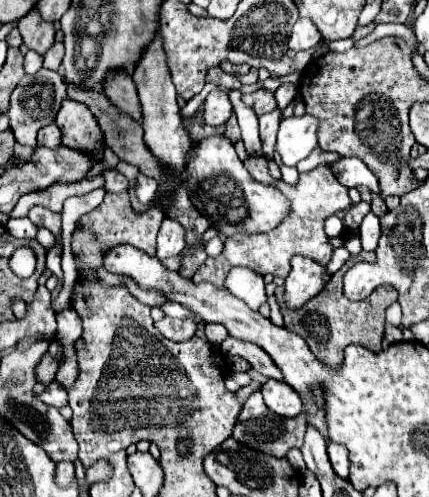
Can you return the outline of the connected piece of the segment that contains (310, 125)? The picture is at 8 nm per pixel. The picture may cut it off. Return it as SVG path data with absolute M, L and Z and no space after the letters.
M310 115L286 117L280 121L276 151L284 165L296 167L298 161L306 159L312 153L312 149L318 145L316 129L318 123Z

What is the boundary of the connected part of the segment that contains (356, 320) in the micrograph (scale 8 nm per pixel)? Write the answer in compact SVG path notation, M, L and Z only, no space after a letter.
M362 251L358 257L350 257L340 268L340 271L336 271L332 275L328 287L322 293L318 293L314 299L310 299L300 311L296 311L296 313L282 311L286 329L290 329L292 333L304 337L304 341L312 349L314 357L320 363L326 363L328 367L338 367L342 363L342 359L344 359L344 349L348 345L352 345L352 343L362 345L362 347L366 347L370 351L376 351L376 353L382 349L384 323L386 323L384 313L386 313L388 305L392 305L398 299L396 289L392 285L380 285L364 301L350 301L350 299L346 299L346 295L342 290L344 273L356 261L370 261L372 263L374 259L376 259L376 255L366 253L366 251Z

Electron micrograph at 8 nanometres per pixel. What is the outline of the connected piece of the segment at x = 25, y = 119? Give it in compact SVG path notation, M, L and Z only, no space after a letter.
M40 69L34 75L24 75L20 79L20 83L16 85L16 89L12 91L10 109L8 109L10 129L14 133L16 143L28 145L28 147L36 147L38 129L44 127L44 125L54 123L56 113L60 111L60 105L62 105L64 99L66 99L66 83L64 83L64 77L58 71Z

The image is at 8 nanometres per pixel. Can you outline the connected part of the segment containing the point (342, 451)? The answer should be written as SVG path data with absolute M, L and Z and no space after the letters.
M328 441L326 451L328 451L330 463L332 463L332 469L336 471L336 475L340 475L342 479L348 479L348 451L346 451L346 447L340 443Z

